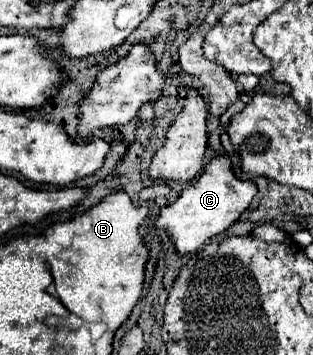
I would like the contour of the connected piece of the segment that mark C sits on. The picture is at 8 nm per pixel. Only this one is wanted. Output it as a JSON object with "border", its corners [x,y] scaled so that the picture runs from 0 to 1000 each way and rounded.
{"border":[[[722,439],[684,445],[645,485],[645,496],[594,530],[562,569],[524,580],[511,592],[511,608],[498,614],[492,637],[543,670],[543,682],[562,699],[569,721],[626,710],[652,682],[665,682],[677,665],[716,654],[735,642],[741,625],[760,620],[760,608],[792,586],[805,558],[818,552],[818,518],[792,507],[767,507],[741,485],[741,456]]]}

